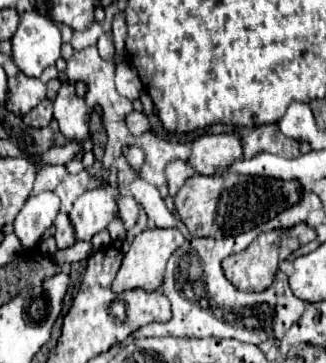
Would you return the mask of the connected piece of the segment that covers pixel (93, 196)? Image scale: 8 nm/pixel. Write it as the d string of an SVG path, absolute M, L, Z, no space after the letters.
M99 187L93 191L85 191L73 205L69 219L75 229L77 241L91 241L91 237L107 227L107 223L117 217L115 197L121 189L115 187Z

